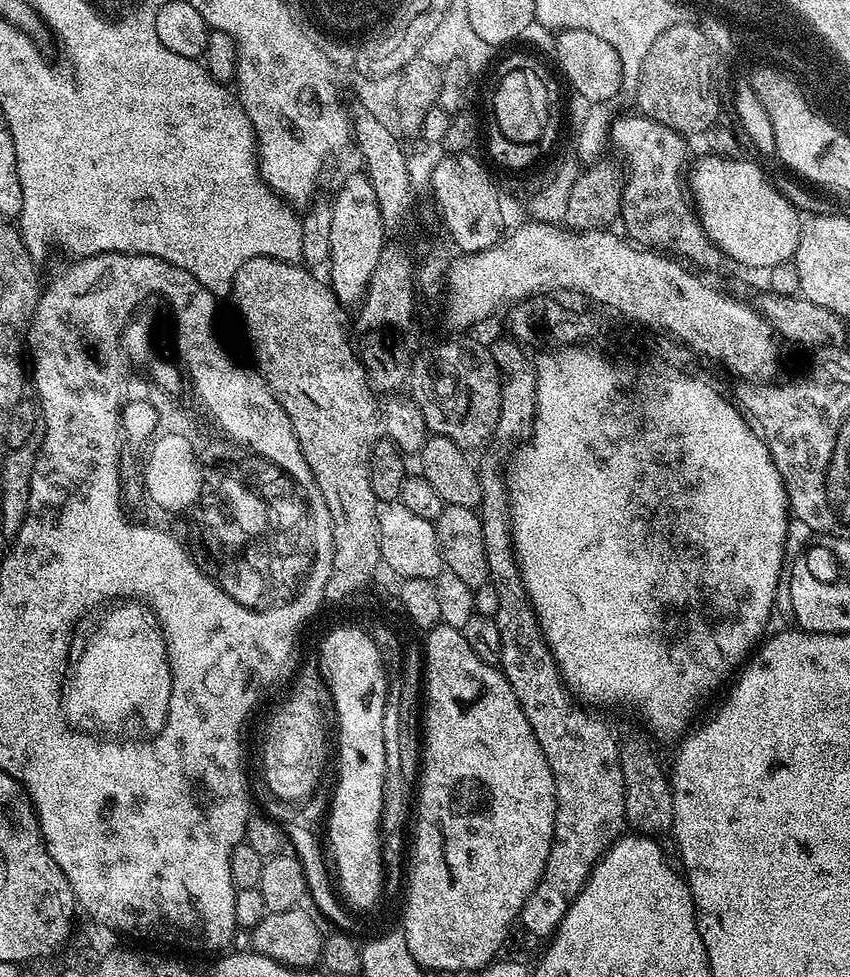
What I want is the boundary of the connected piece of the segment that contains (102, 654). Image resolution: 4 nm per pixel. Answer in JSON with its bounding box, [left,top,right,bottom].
[68,602,172,738]

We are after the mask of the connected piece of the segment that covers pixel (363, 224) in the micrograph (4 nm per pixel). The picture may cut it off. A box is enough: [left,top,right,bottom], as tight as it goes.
[326,171,386,305]

